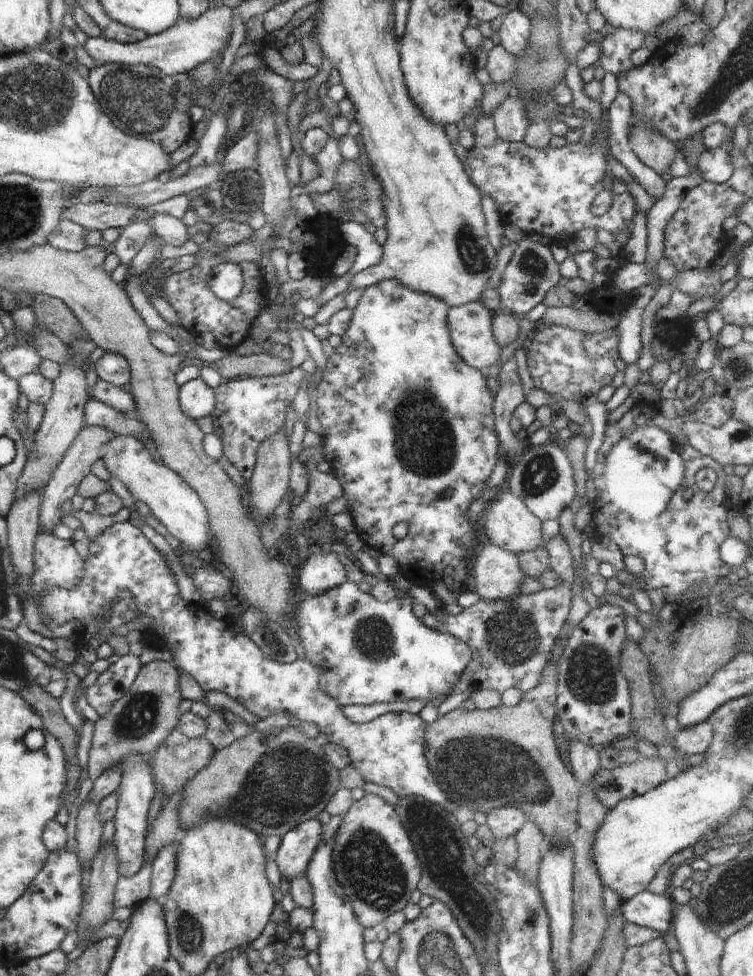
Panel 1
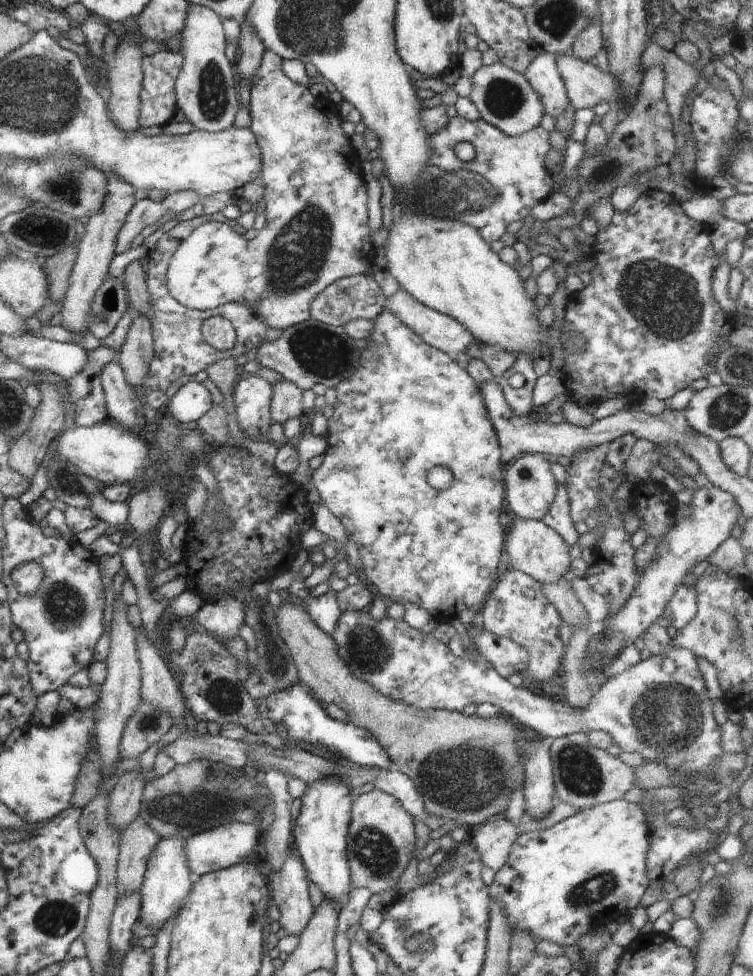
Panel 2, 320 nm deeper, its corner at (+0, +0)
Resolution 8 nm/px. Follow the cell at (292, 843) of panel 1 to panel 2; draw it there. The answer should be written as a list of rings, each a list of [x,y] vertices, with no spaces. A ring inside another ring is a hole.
[[[290,850],[280,872],[270,874],[268,880],[269,896],[272,896],[269,901],[280,911],[280,927],[286,932],[285,936],[294,934],[299,938],[313,914],[310,882],[296,850]]]

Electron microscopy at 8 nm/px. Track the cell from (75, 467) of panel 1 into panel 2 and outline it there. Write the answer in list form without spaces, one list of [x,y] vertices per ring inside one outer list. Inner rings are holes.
[[[137,310],[130,311],[133,320],[121,347],[118,364],[124,372],[126,382],[134,388],[142,385],[148,374],[153,356],[153,336],[149,316],[142,316]]]

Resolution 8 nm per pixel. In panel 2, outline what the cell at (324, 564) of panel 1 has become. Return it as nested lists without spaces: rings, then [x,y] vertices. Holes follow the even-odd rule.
[[[329,590],[326,594],[311,598],[306,606],[314,624],[318,624],[326,634],[331,636],[338,626],[338,618],[342,615],[336,600],[336,592]]]

